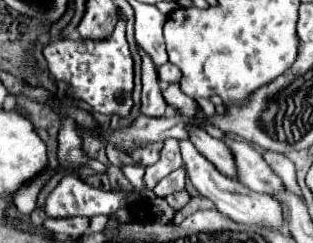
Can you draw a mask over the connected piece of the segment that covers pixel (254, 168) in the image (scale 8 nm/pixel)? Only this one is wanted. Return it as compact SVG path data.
M227 136L223 138L227 142L227 146L231 148L235 162L237 162L237 178L241 184L249 186L251 190L259 192L259 194L277 194L281 190L285 190L283 180L269 168L269 164L263 160L261 152L257 152L255 148L251 148L247 142L239 142L239 140L229 140Z

